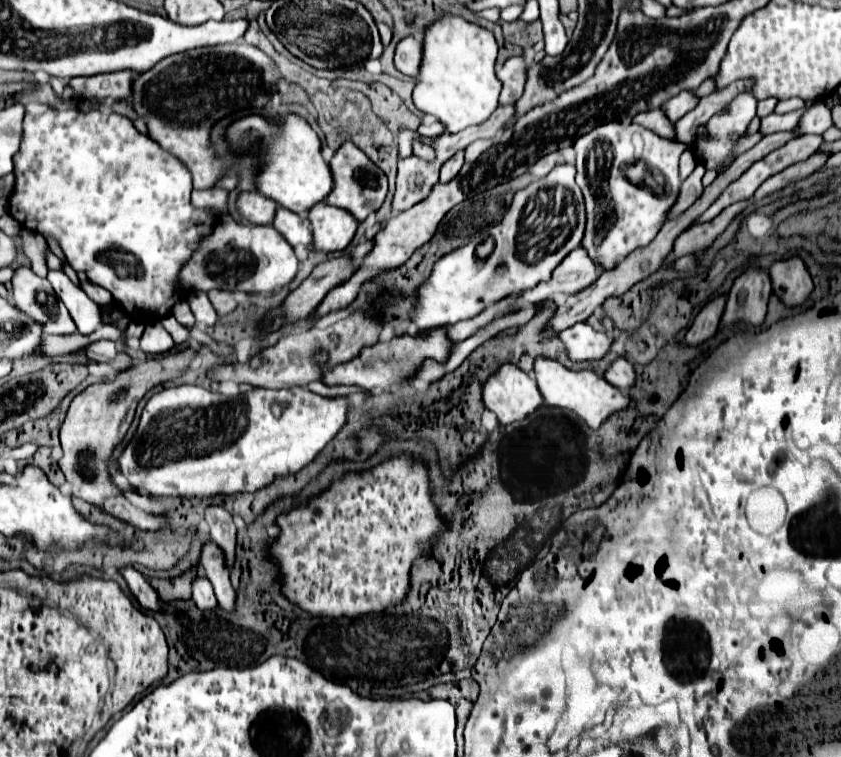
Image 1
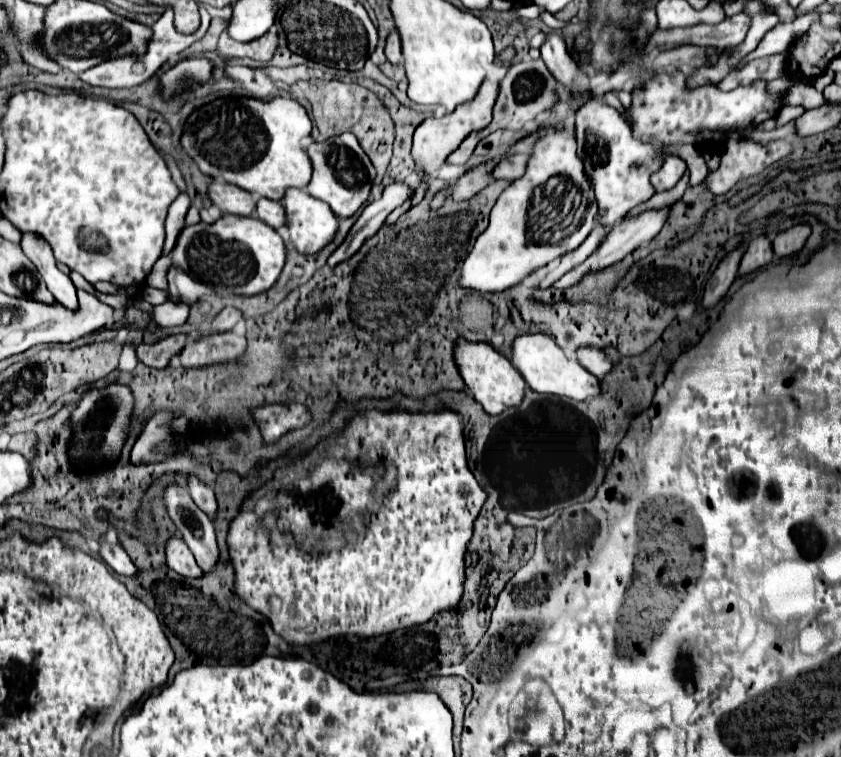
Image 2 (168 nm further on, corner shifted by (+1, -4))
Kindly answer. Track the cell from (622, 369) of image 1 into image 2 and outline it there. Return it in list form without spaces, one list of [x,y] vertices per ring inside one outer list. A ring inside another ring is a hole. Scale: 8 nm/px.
[[[584,347],[582,351],[578,351],[578,361],[584,369],[588,369],[598,379],[604,379],[606,375],[612,373],[612,359],[604,351]]]

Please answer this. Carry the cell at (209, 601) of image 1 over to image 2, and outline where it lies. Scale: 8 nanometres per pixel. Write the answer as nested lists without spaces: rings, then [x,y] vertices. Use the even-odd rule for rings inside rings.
[[[174,537],[168,541],[166,545],[166,557],[168,557],[168,567],[174,569],[178,575],[182,577],[190,577],[190,579],[200,579],[202,571],[194,559],[194,555],[188,551],[188,545]]]

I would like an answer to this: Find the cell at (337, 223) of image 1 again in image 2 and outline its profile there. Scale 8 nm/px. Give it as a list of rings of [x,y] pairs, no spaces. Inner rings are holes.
[[[288,191],[284,209],[288,215],[286,231],[300,253],[316,255],[334,241],[338,219],[326,203],[312,199],[306,191]]]

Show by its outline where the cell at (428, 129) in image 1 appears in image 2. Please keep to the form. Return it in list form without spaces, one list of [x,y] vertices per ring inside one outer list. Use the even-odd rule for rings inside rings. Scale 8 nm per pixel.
[[[486,79],[480,87],[480,95],[476,95],[478,99],[474,99],[472,103],[466,103],[464,107],[458,107],[452,115],[444,115],[440,119],[430,117],[418,125],[414,133],[414,145],[412,145],[412,157],[416,161],[418,173],[426,173],[426,175],[436,173],[444,165],[446,155],[452,153],[460,145],[460,141],[464,141],[464,137],[468,137],[472,131],[480,131],[492,121],[492,109],[494,109],[494,103],[498,99],[498,89],[500,89],[498,85],[500,83]]]

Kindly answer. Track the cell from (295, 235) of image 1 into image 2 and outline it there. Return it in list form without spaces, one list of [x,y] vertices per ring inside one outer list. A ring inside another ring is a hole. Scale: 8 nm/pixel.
[[[260,199],[256,205],[256,217],[264,223],[268,223],[274,229],[284,227],[286,223],[286,215],[284,215],[284,207],[282,203],[270,201],[270,199]]]

